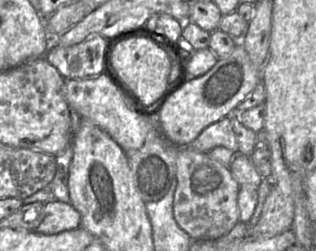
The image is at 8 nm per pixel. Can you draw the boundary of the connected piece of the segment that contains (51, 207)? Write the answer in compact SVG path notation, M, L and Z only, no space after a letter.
M51 200L44 204L42 221L36 232L46 235L58 234L81 226L81 214L71 203Z

